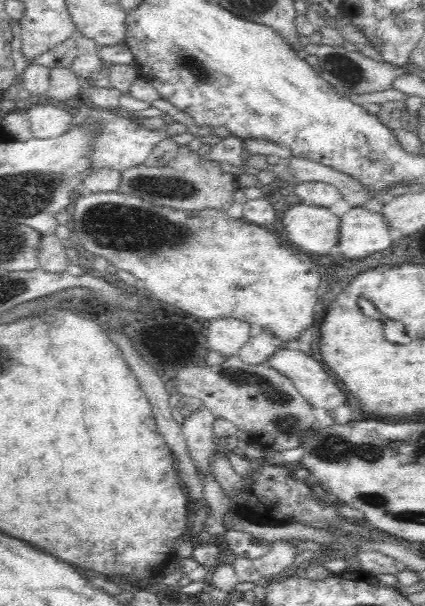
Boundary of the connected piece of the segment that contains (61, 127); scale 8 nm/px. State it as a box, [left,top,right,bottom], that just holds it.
[25,103,71,139]

